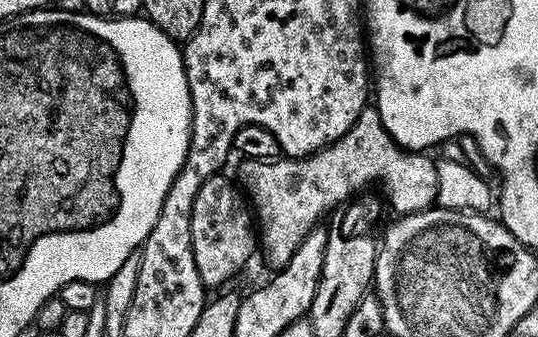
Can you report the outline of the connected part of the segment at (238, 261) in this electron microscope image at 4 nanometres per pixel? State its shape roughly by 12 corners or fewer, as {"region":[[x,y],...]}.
{"region":[[222,173],[200,185],[192,253],[207,289],[260,243],[251,204]]}

